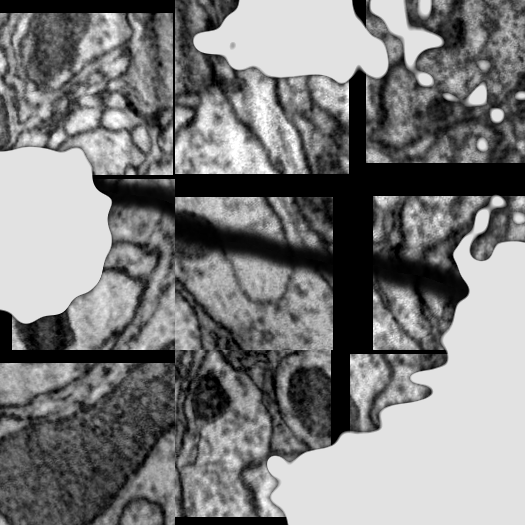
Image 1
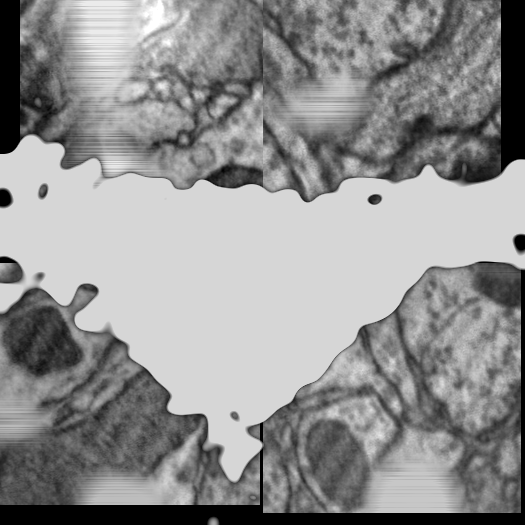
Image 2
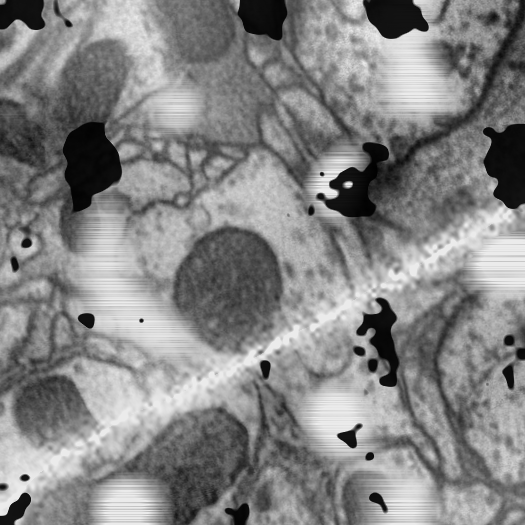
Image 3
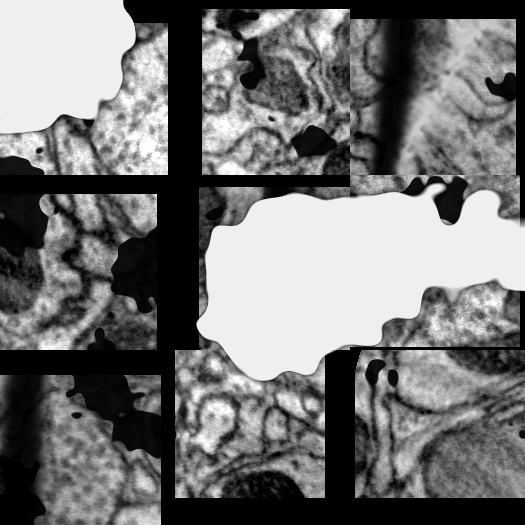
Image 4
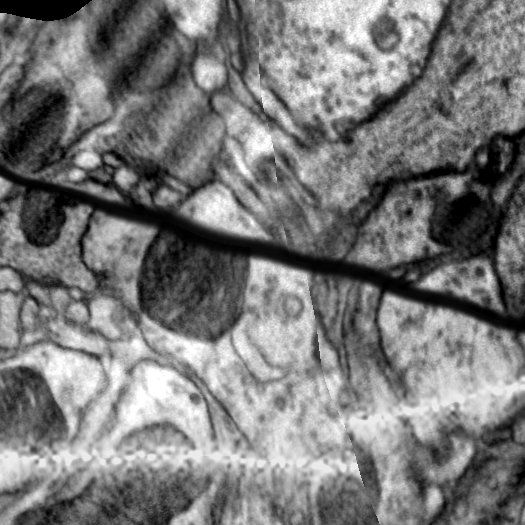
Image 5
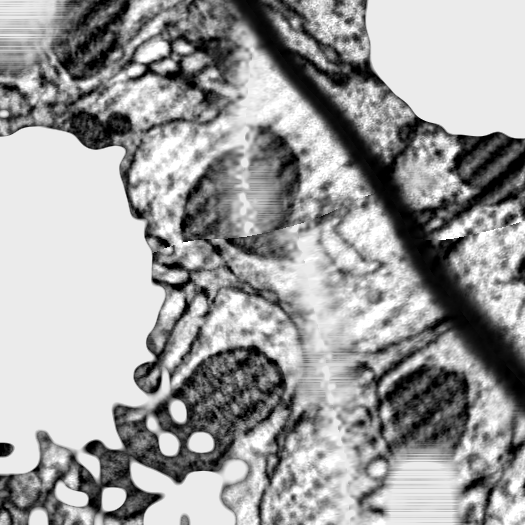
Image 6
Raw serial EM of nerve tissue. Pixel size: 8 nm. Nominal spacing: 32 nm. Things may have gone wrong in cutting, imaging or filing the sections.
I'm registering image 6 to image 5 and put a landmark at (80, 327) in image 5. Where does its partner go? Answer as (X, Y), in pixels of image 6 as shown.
(164, 260)

